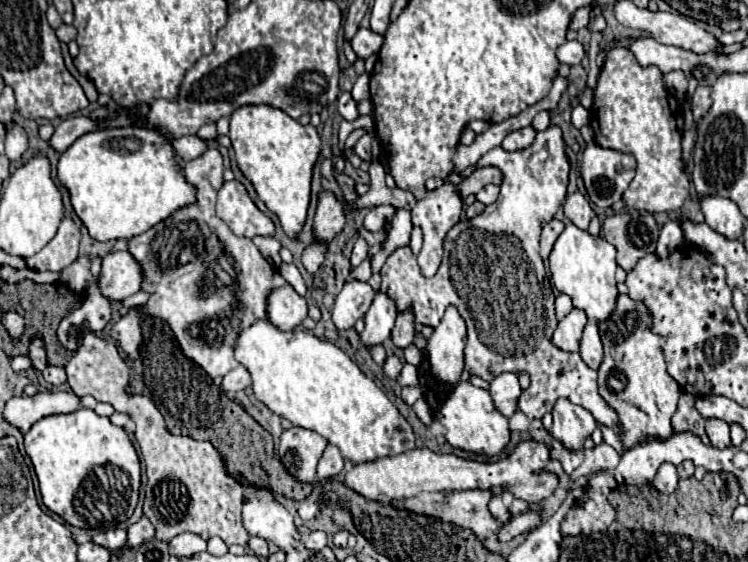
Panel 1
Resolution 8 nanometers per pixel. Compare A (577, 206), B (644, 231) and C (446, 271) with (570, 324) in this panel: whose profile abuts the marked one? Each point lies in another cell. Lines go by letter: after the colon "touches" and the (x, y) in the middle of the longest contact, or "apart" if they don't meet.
A: apart
B: apart
C: touches (557, 345)

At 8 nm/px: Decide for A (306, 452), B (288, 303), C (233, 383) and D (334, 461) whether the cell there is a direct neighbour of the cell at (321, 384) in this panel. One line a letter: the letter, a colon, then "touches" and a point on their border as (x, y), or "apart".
A: touches (312, 430)
B: touches (279, 327)
C: touches (247, 371)
D: touches (338, 450)

